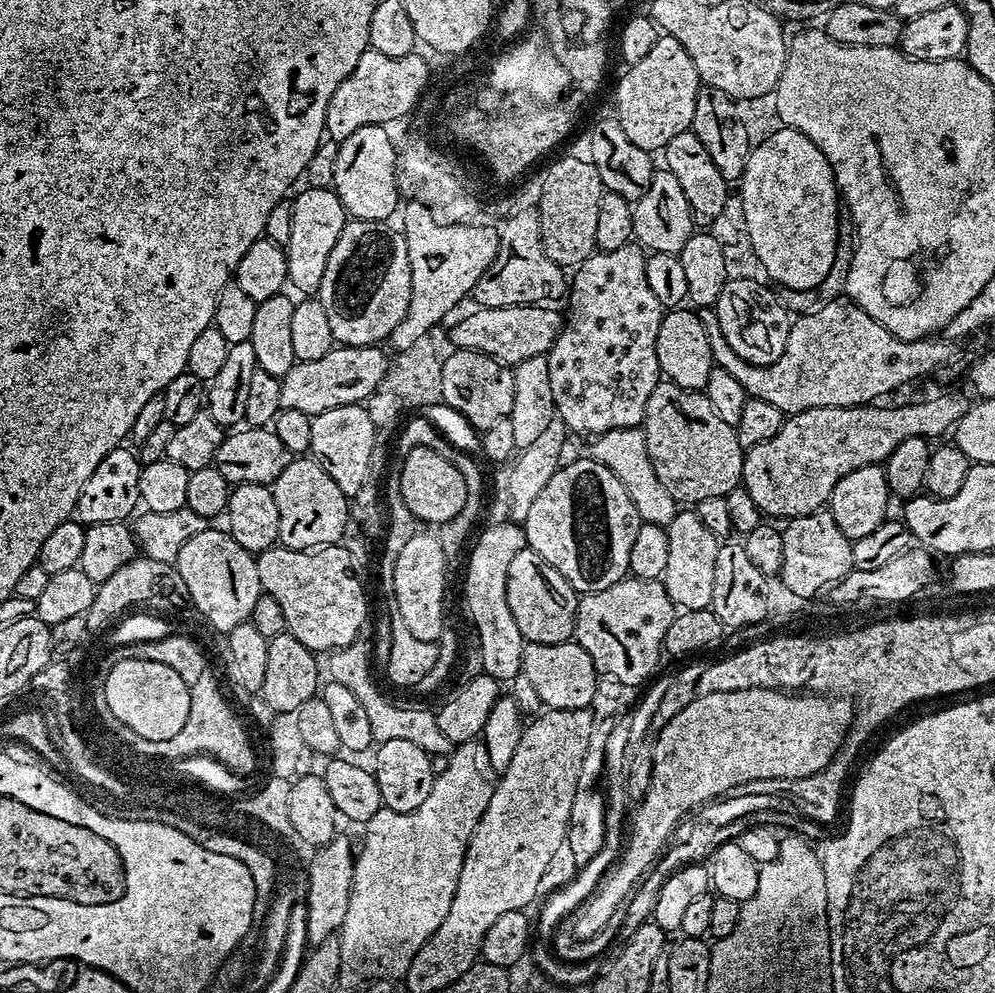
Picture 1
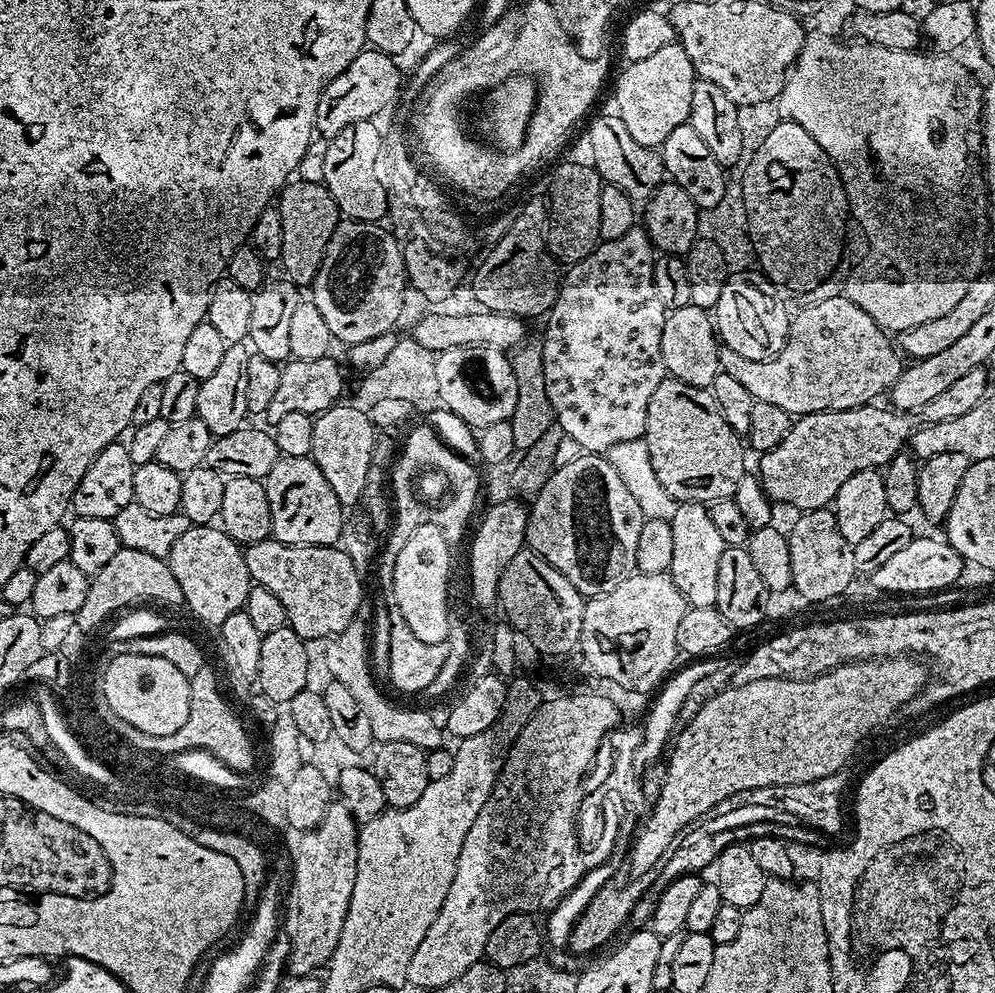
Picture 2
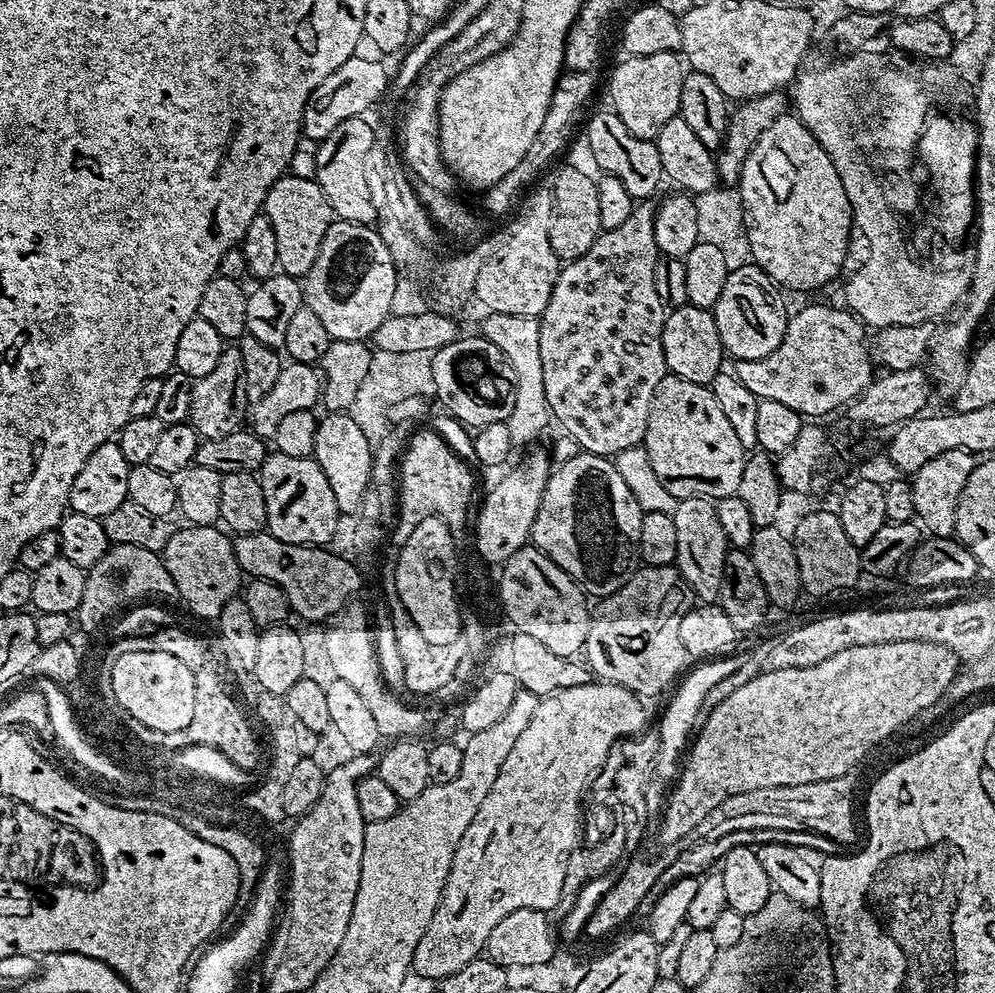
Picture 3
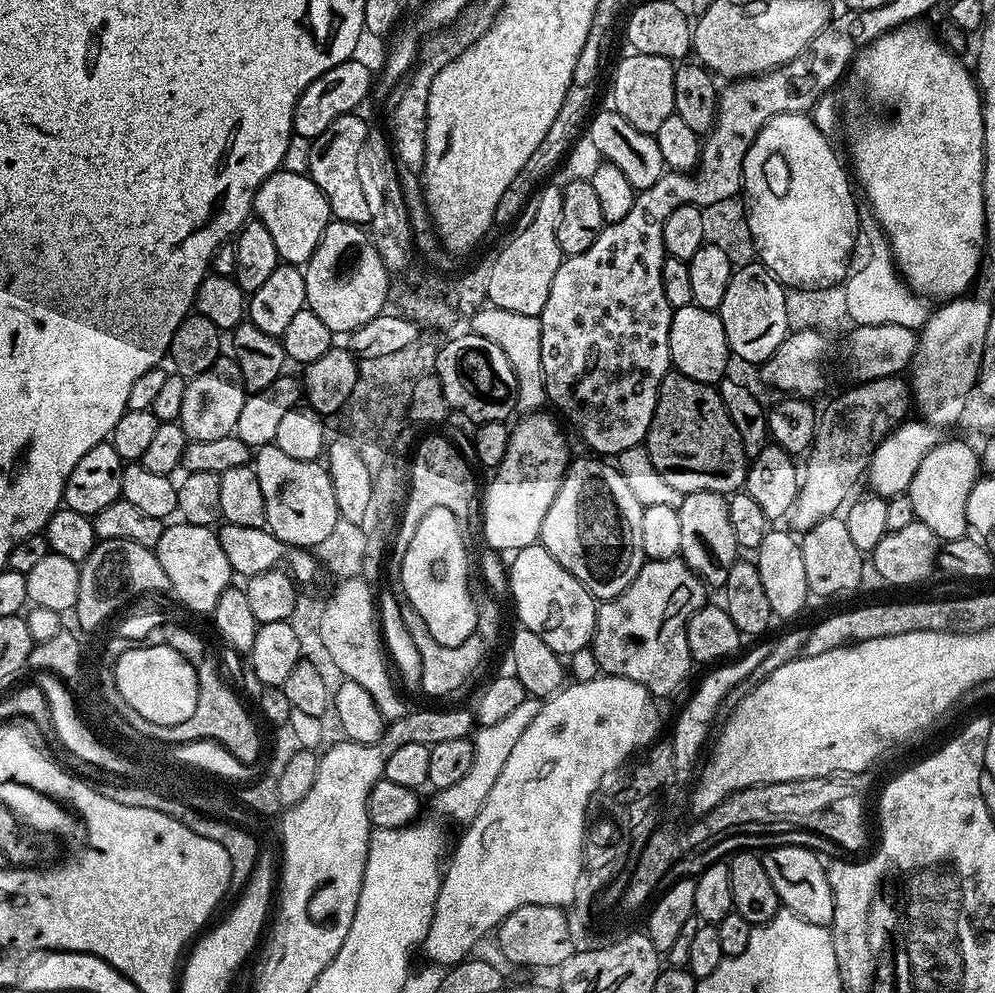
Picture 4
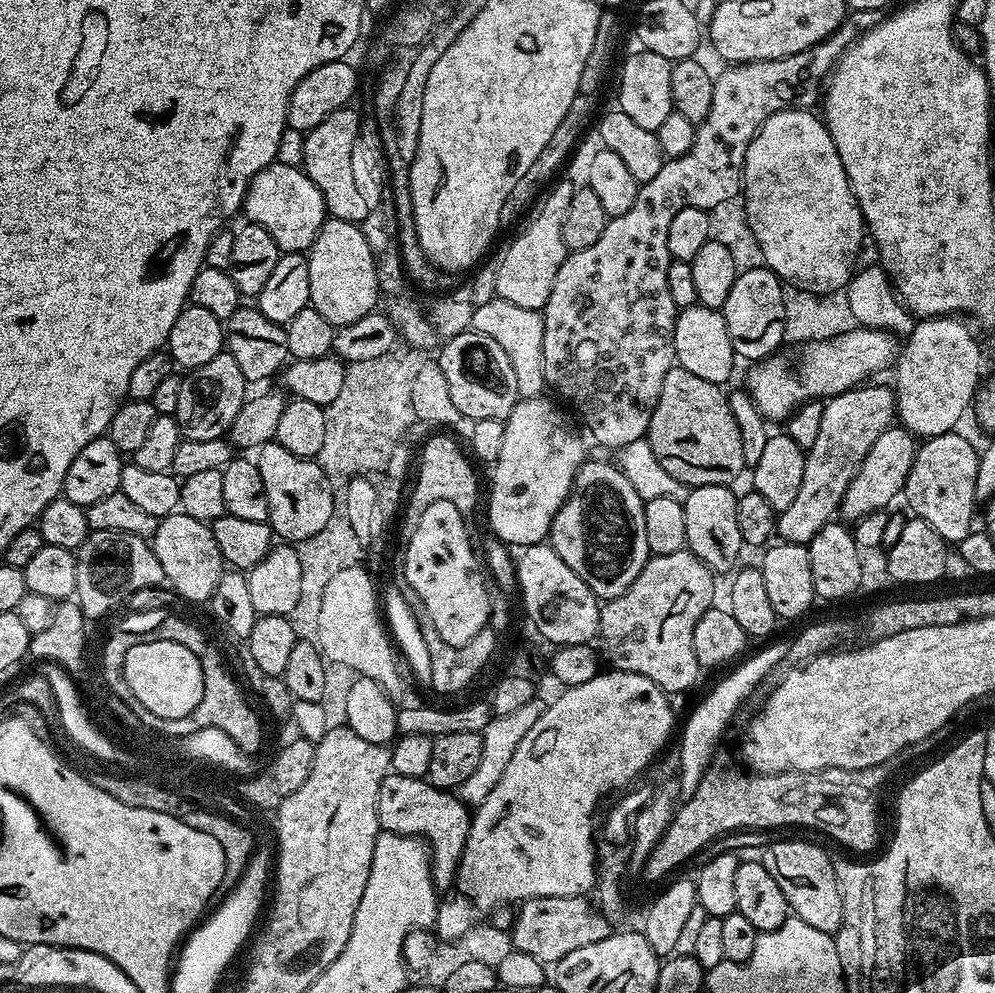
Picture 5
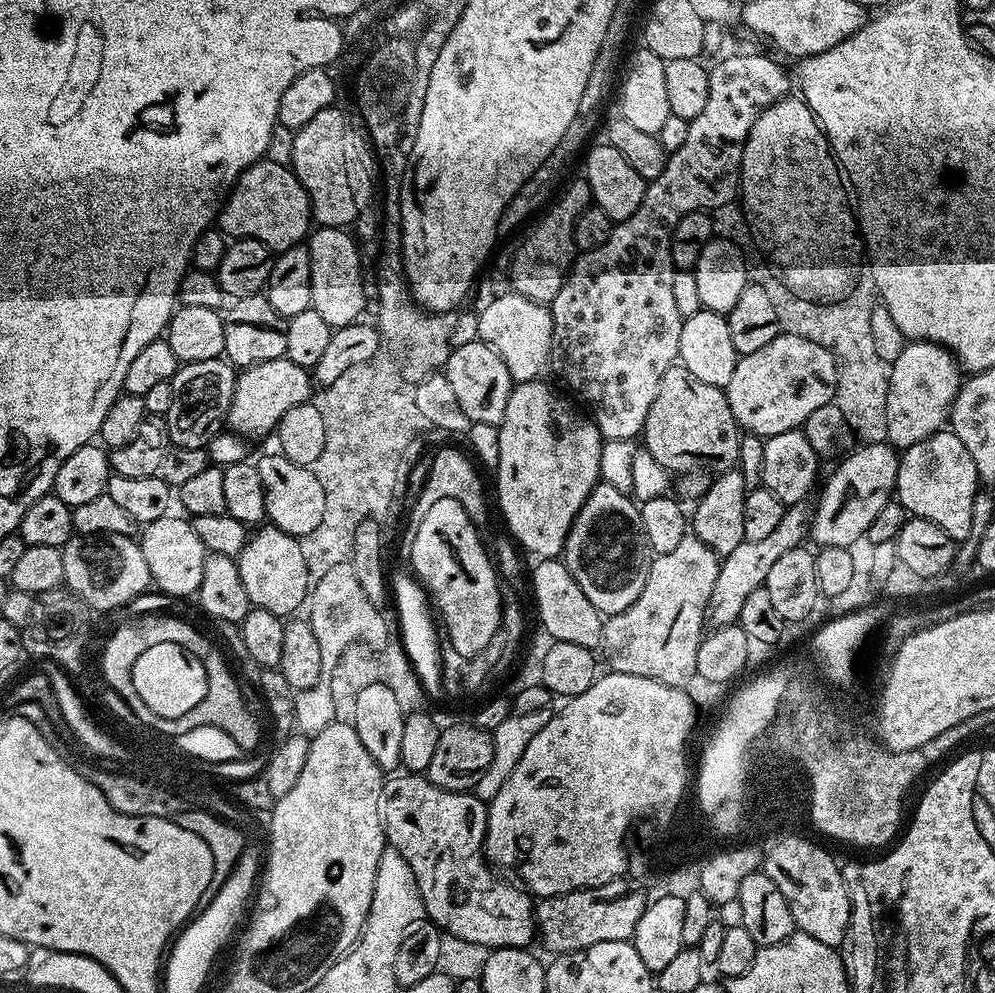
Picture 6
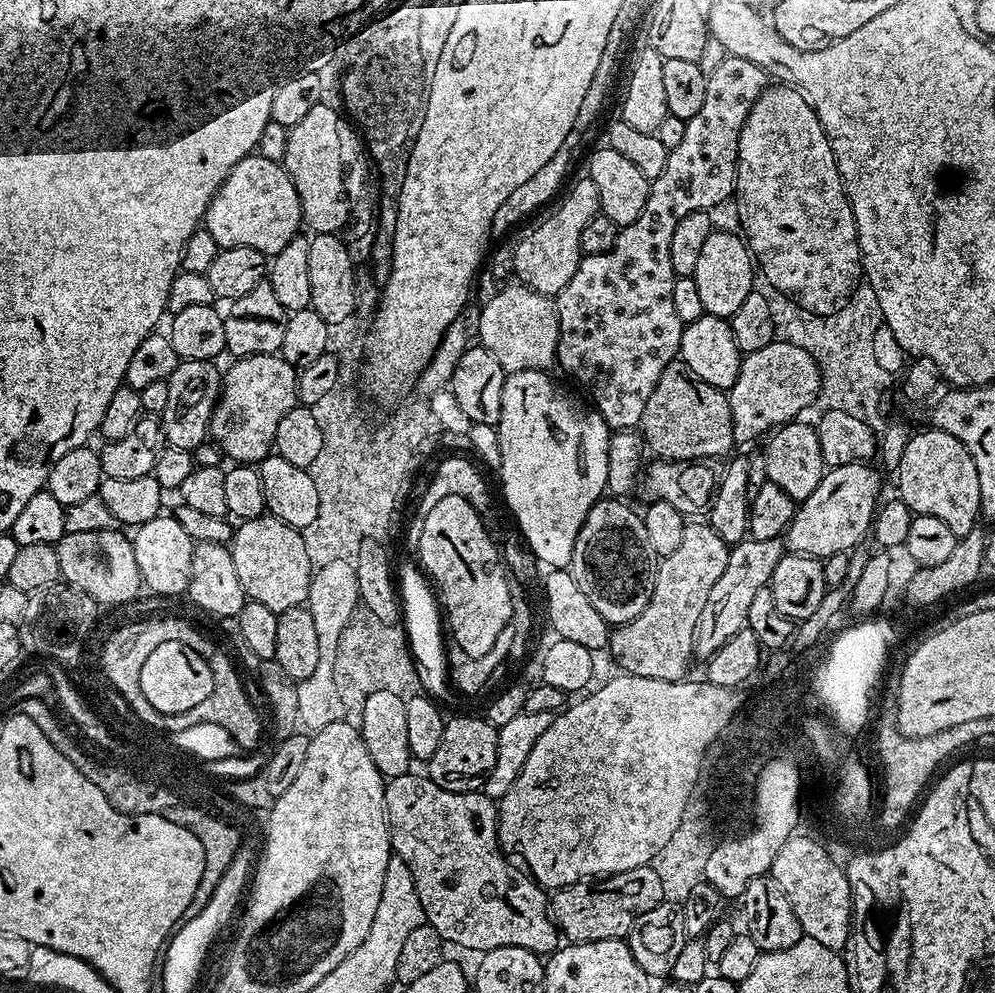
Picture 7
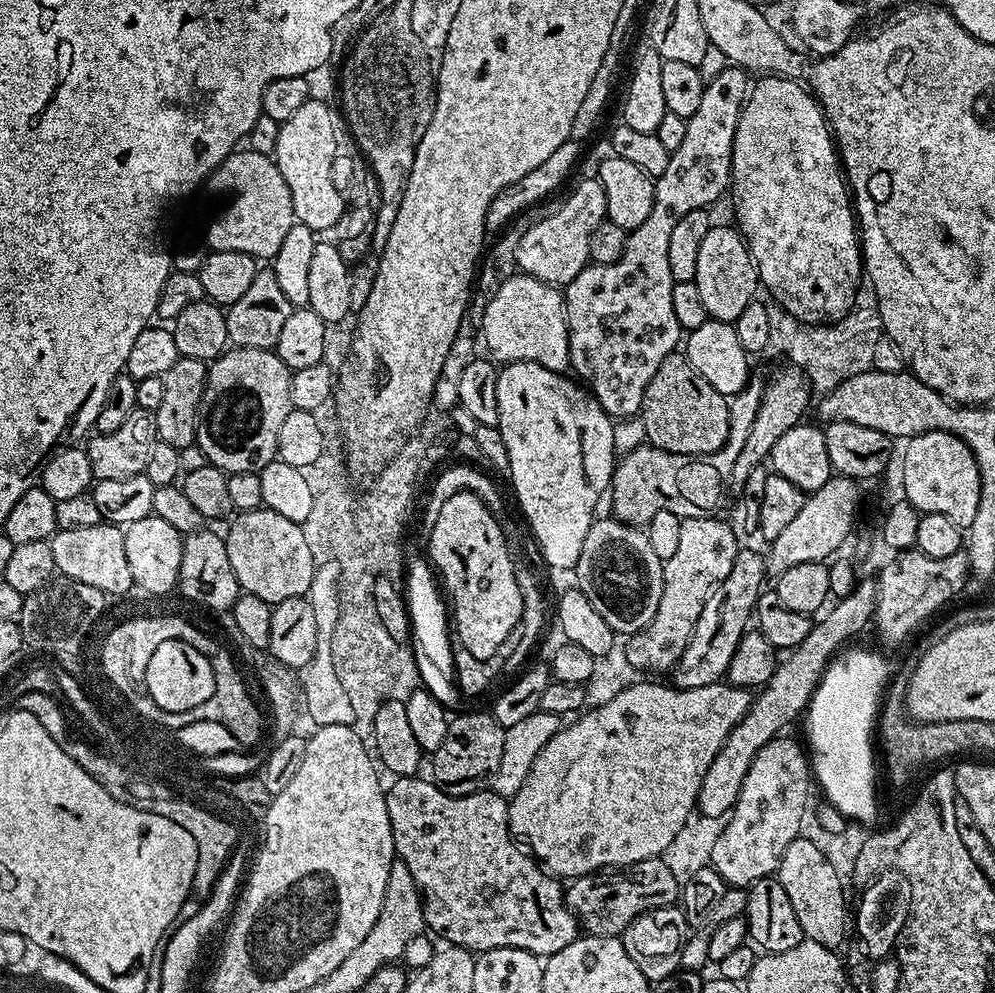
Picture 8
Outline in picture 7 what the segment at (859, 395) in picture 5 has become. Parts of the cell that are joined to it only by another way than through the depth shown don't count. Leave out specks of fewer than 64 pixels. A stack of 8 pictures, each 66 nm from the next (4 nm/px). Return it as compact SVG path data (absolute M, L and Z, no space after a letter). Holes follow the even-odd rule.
M745 538L729 547L726 570L722 570L722 578L714 582L710 595L706 597L706 606L702 609L702 615L698 617L692 647L697 661L707 662L714 653L722 650L722 646L726 646L726 642L730 642L730 638L734 638L734 634L738 634L738 630L748 627L748 615L754 597L758 595L758 590L768 586L774 574L774 566L778 566L778 562L785 555L786 544L783 539Z

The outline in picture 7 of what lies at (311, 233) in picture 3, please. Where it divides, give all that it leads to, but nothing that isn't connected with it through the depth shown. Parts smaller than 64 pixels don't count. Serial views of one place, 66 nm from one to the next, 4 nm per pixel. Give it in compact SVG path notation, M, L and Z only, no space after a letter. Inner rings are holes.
M253 154L242 158L226 174L226 178L208 203L202 226L214 238L219 249L250 246L265 258L277 256L301 231L302 217L298 190L288 177L283 163Z

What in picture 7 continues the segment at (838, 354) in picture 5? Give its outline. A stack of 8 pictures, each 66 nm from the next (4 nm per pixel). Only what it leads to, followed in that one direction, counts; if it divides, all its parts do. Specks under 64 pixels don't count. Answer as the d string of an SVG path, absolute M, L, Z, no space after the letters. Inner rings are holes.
M772 339L762 350L747 353L740 361L734 386L726 392L736 444L748 444L755 436L763 437L777 426L795 421L798 410L814 403L819 390L819 366L802 347Z

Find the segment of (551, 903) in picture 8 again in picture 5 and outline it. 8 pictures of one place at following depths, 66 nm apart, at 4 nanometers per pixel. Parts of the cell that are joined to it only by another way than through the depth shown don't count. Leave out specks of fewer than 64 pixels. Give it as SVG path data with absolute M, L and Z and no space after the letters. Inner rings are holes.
M389 771L388 775L382 778L376 793L376 813L381 829L393 836L422 838L430 853L432 883L440 890L451 889L468 837L469 805L465 804L459 795L435 788L427 779L406 778L393 771Z

